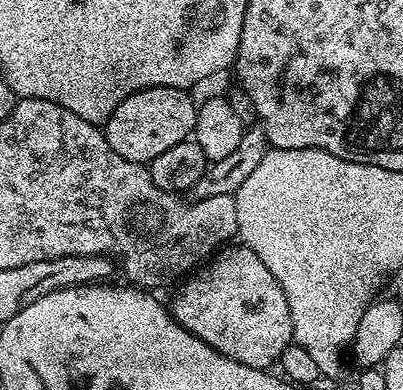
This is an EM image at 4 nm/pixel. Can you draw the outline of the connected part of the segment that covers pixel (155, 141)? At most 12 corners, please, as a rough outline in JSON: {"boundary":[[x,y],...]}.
{"boundary":[[182,87],[125,97],[105,124],[113,153],[150,165],[192,138]]}

